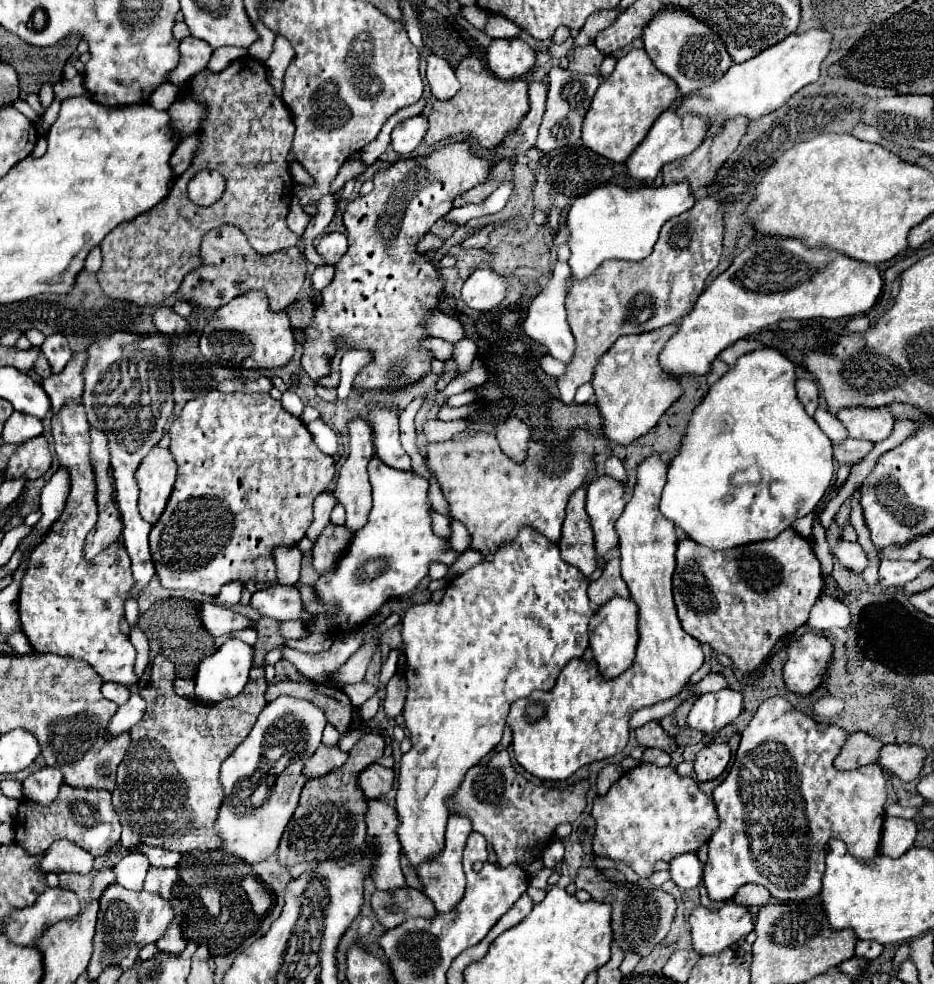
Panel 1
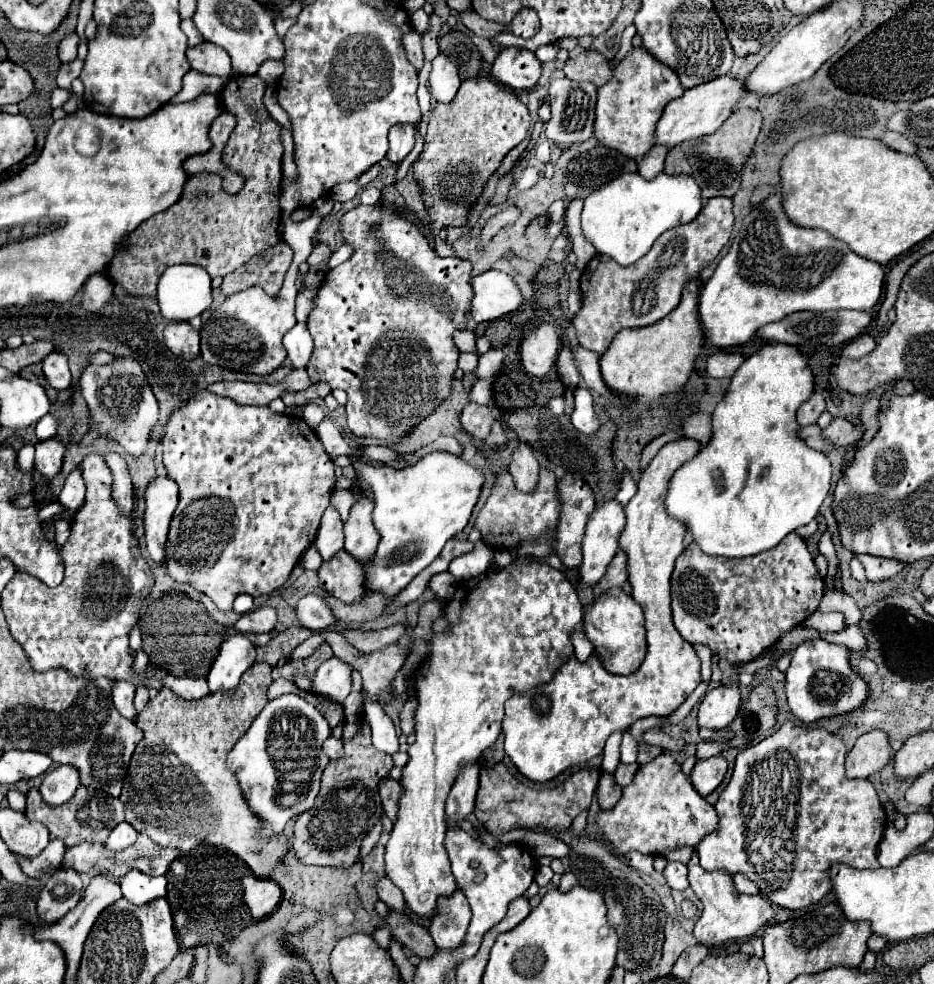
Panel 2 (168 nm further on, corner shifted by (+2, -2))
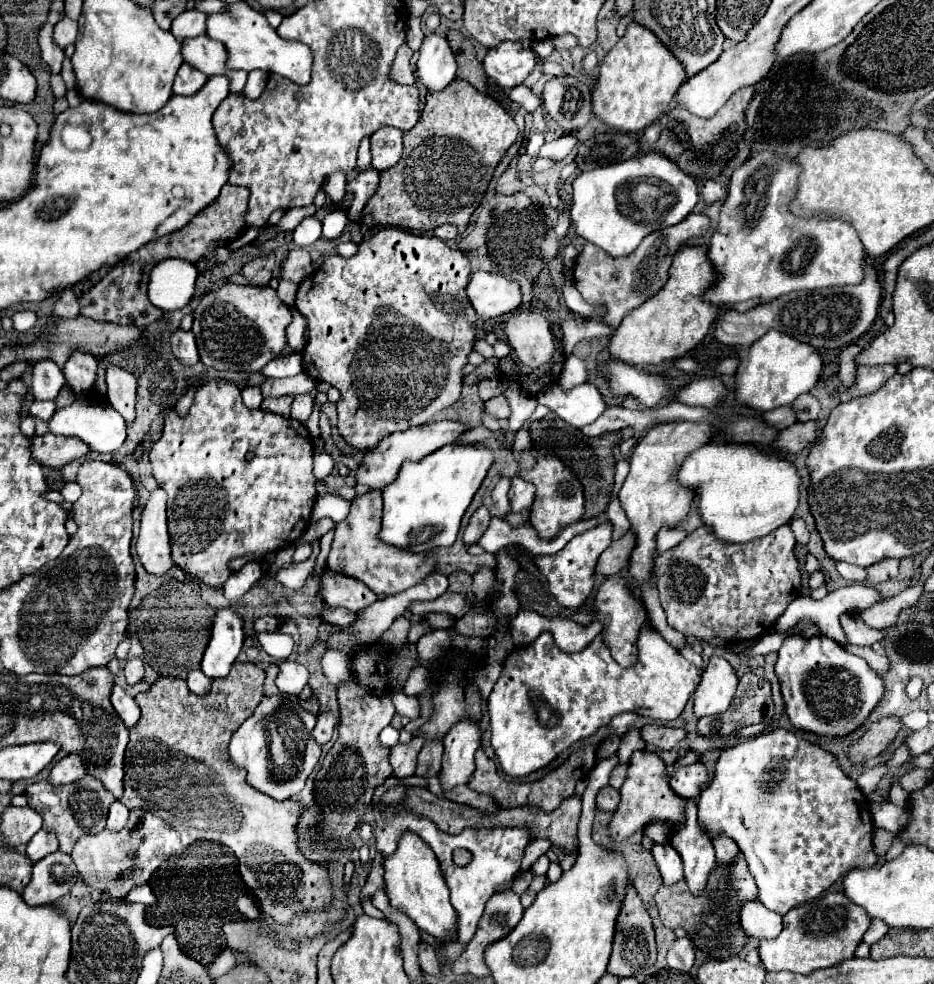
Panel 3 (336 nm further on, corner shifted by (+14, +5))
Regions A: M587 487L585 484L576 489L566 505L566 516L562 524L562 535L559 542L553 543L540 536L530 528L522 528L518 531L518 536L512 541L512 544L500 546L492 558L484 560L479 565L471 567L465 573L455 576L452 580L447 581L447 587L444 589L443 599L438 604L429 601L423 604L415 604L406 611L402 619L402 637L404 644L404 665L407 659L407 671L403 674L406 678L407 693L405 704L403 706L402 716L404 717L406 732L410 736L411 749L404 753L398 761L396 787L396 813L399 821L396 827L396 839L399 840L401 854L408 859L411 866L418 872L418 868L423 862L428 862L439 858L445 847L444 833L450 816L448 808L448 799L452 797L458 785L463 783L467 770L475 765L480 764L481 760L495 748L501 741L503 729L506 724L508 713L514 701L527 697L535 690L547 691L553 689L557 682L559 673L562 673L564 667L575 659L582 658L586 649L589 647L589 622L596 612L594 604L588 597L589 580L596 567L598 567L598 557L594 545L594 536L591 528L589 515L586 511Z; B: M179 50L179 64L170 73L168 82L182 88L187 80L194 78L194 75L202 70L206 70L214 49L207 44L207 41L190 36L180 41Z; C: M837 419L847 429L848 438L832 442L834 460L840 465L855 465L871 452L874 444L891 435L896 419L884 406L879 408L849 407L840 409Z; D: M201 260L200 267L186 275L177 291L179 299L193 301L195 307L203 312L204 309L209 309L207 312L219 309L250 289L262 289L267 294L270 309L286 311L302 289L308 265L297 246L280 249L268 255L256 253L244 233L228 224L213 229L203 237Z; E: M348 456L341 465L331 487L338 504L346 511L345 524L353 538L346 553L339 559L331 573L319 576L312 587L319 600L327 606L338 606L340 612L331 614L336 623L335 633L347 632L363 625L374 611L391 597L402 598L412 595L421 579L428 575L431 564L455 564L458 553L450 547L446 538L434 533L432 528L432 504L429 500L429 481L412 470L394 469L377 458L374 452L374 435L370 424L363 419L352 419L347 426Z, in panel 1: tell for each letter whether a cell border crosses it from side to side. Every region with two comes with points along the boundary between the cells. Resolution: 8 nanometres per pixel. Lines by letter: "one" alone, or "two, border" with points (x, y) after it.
A: two, border (557, 543), (560, 556), (587, 578)
B: one
C: two, border (848, 437), (869, 440), (873, 444)
D: one
E: two, border (375, 455), (367, 464), (367, 476), (371, 487), (371, 507), (365, 524), (353, 534)

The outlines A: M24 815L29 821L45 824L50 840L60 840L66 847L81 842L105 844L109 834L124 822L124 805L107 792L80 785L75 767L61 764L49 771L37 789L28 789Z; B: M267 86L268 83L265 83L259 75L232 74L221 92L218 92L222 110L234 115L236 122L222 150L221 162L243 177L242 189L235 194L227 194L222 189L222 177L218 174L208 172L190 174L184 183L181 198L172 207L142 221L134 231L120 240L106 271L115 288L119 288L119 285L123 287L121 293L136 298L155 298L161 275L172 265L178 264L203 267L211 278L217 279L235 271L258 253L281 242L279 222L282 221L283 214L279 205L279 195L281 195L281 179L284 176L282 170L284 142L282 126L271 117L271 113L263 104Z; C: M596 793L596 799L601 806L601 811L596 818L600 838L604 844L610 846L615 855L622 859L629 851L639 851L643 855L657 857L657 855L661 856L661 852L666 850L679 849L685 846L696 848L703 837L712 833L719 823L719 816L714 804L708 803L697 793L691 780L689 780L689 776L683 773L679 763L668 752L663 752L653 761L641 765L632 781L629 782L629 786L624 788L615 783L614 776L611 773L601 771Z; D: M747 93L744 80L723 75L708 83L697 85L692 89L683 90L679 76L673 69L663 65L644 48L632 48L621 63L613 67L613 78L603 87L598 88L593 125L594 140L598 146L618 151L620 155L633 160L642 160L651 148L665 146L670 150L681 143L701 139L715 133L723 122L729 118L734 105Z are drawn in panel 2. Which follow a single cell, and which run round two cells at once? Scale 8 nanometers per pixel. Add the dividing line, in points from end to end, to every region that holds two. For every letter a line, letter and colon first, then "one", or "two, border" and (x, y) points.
A: two, border (80, 785), (68, 799), (55, 805), (45, 802), (40, 797), (38, 789)
B: one
C: two, border (622, 788), (618, 800), (610, 808), (601, 809)
D: two, border (684, 90), (663, 108), (653, 131), (652, 147)

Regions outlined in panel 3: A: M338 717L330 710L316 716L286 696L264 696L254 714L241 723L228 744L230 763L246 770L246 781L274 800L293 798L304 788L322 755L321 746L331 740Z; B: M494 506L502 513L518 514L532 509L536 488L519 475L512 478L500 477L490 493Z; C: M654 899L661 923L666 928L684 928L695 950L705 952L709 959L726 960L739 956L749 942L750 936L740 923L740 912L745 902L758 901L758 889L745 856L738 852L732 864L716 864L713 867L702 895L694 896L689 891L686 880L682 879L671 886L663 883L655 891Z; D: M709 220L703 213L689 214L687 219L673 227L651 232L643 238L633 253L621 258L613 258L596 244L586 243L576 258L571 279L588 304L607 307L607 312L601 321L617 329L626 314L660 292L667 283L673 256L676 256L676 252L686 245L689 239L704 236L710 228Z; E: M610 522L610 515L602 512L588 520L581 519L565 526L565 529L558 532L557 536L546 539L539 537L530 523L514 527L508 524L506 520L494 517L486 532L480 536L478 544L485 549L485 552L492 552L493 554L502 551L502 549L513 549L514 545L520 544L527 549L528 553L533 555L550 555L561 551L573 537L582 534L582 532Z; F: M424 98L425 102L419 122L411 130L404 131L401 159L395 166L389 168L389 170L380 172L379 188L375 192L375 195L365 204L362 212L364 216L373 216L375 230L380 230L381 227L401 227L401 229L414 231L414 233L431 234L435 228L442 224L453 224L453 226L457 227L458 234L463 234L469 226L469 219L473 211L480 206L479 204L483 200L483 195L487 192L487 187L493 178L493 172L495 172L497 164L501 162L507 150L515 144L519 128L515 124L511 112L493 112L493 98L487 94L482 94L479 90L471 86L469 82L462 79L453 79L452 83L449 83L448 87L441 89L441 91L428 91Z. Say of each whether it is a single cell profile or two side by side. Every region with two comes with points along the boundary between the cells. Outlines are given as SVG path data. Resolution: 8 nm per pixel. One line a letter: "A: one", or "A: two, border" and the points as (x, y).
A: two, border (316, 716), (310, 735), (320, 746)
B: two, border (511, 478), (511, 484), (507, 493), (510, 512)
C: one
D: one
E: one
F: one

